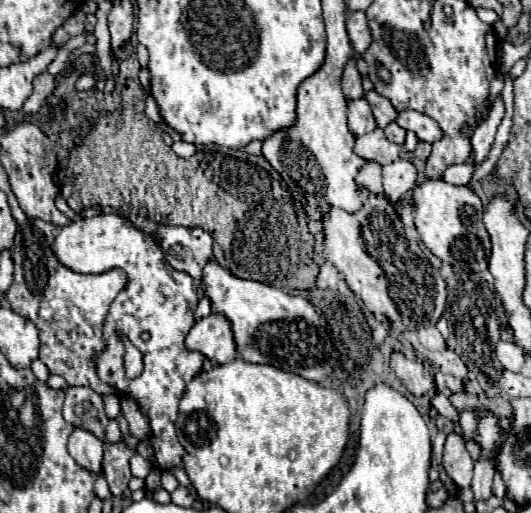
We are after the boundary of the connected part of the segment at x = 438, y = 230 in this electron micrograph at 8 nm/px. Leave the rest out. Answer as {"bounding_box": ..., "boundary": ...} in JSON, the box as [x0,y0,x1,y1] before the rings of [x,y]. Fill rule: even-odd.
{"bounding_box":[412,179,490,271],"boundary":[[[428,179],[414,187],[412,197],[416,201],[416,229],[424,241],[424,245],[442,261],[454,265],[454,259],[460,257],[470,265],[472,271],[488,269],[490,259],[490,235],[484,227],[482,213],[484,205],[474,189],[468,185],[450,185],[442,179]]]}

